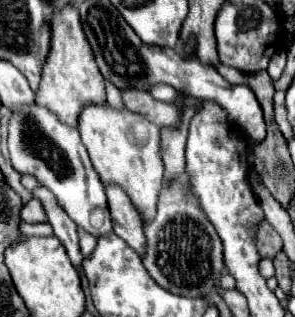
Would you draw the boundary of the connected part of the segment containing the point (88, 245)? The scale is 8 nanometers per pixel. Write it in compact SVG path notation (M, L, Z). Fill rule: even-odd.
M78 228L78 232L80 232L80 252L82 252L84 258L88 258L94 252L98 242L96 242L94 236L88 236L88 232L84 232L82 228Z

